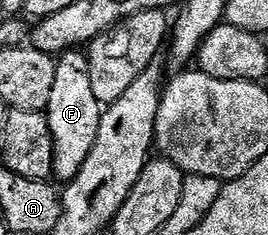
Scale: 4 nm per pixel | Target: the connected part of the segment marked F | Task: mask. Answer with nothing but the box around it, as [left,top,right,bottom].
[45,50,104,181]

